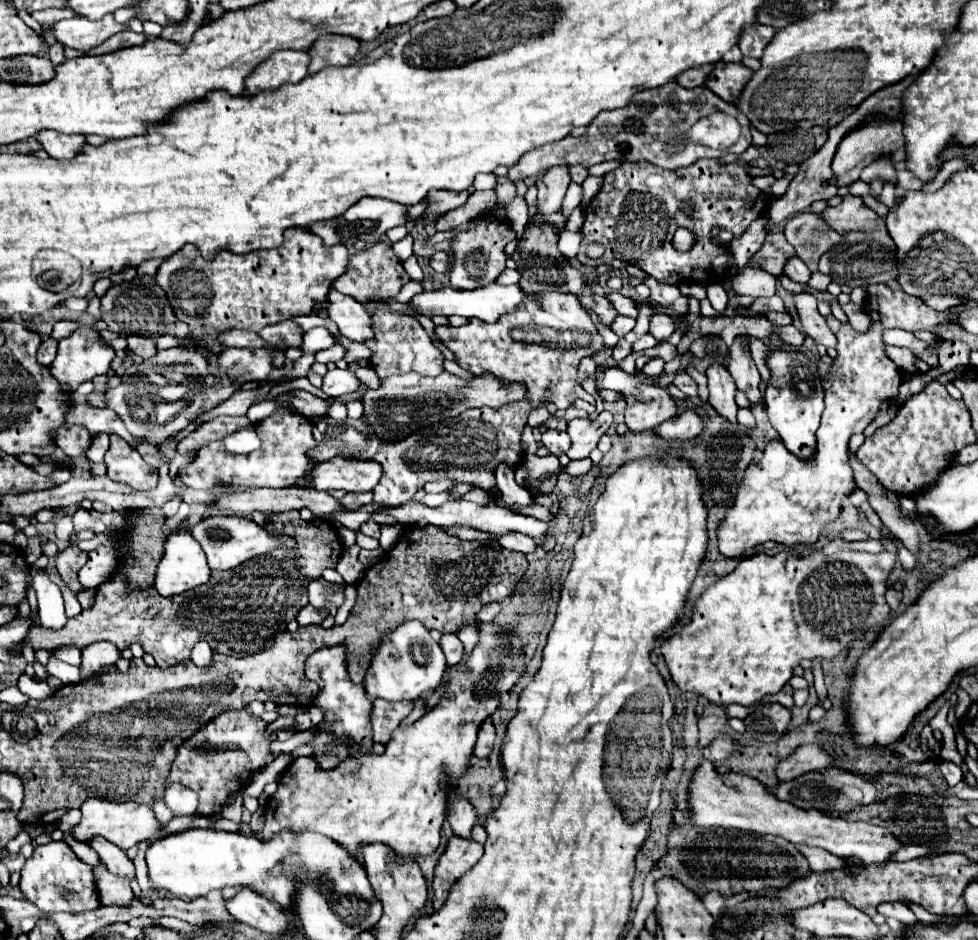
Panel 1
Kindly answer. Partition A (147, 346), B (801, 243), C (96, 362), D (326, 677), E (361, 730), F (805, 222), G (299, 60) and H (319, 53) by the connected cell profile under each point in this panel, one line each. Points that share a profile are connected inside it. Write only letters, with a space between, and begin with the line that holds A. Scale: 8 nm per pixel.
A
B F
C
D E
G
H

